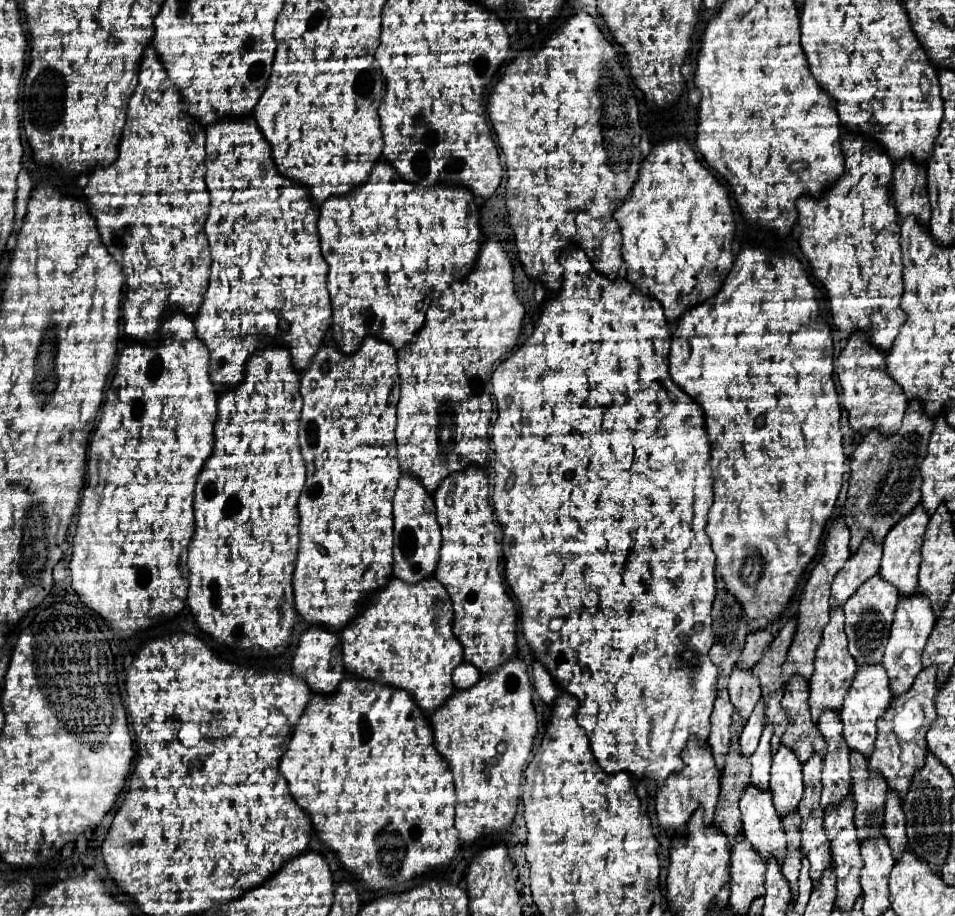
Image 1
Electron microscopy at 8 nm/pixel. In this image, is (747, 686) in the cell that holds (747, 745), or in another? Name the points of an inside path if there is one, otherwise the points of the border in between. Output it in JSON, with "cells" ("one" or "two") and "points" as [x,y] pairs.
{"cells":"two","points":[[742,727],[746,726],[748,719],[751,717],[751,714],[753,713],[755,706],[757,705],[757,702],[761,699]]}

